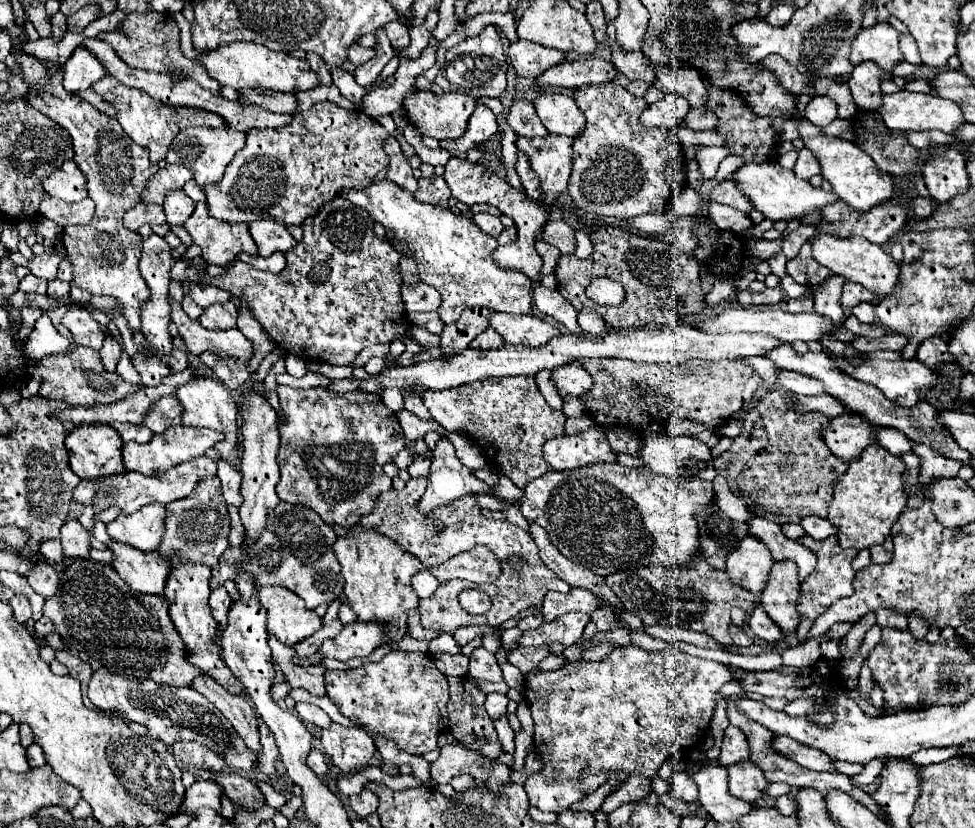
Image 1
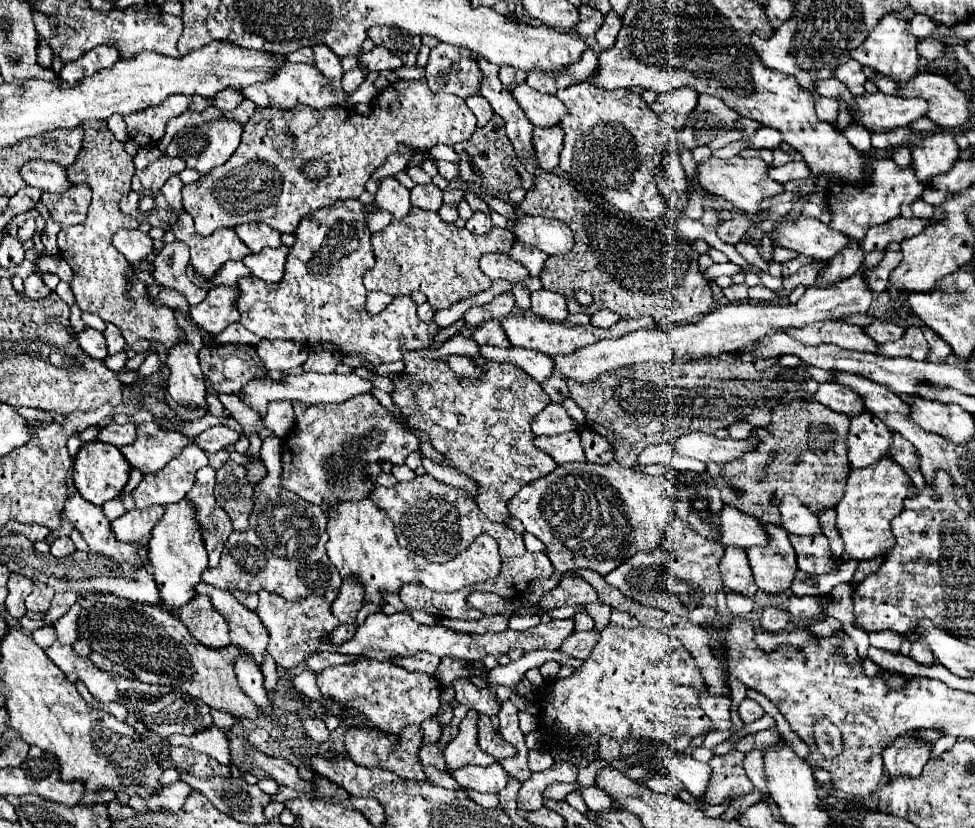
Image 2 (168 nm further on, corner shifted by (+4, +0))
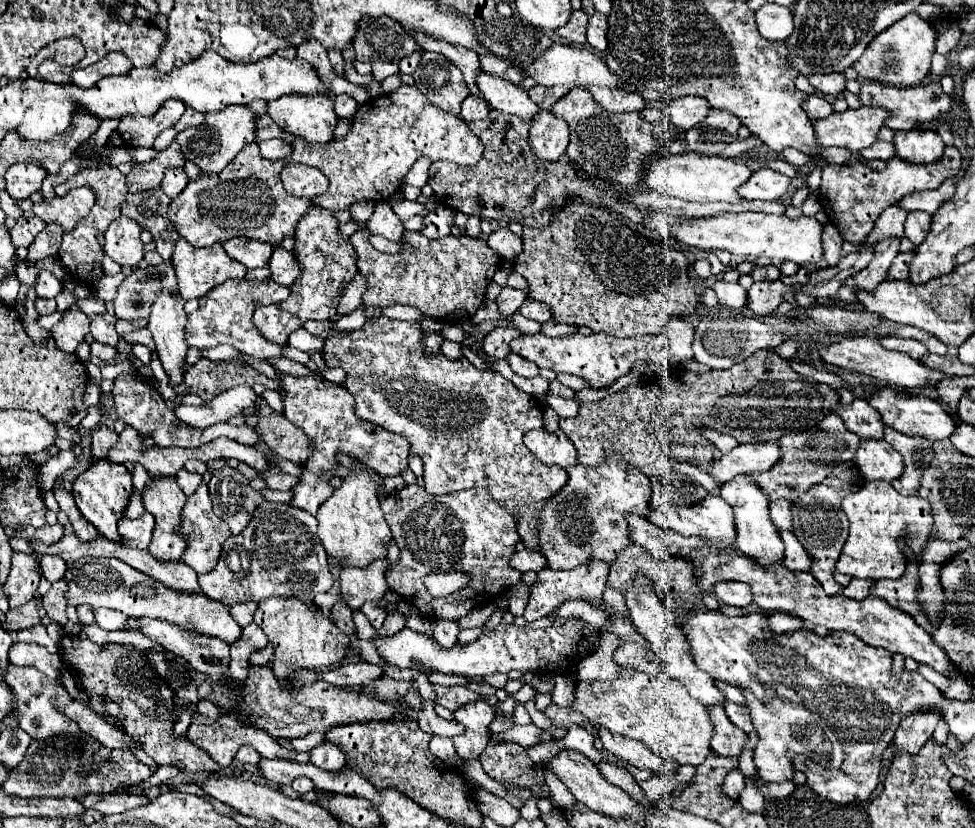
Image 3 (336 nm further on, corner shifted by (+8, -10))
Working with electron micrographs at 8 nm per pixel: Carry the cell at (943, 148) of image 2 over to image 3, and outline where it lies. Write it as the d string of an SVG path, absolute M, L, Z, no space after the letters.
M908 130L896 132L896 154L908 164L932 164L942 158L944 142L934 130Z

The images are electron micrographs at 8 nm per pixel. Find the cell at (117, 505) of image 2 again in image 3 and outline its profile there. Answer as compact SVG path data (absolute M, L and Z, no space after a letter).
M132 494L126 510L124 510L124 518L140 518L144 514L144 506L142 506L142 498Z

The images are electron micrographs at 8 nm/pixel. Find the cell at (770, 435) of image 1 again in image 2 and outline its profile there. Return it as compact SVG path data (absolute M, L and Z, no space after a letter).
M784 402L774 408L772 422L768 428L756 428L752 434L762 442L758 450L744 454L728 464L708 464L708 474L714 478L716 488L722 494L724 502L734 504L744 514L750 514L758 520L780 524L778 502L784 494L794 494L804 506L808 506L814 514L822 514L828 508L834 508L846 486L846 478L850 472L848 466L848 450L846 450L846 430L850 430L850 418L846 414L838 414L820 402Z

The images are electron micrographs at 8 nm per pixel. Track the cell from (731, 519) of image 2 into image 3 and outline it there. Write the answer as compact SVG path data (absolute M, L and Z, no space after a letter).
M708 496L706 500L702 500L696 506L690 508L678 508L678 506L670 506L670 508L652 508L648 520L656 526L662 528L670 528L680 532L682 536L698 536L704 542L712 542L712 544L720 544L726 548L734 548L734 540L736 540L736 524L734 524L734 512L730 508L730 504L726 504L720 496Z

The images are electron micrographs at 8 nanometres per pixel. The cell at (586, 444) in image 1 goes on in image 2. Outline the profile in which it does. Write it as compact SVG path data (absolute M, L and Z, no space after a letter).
M564 432L558 436L536 436L534 444L546 454L550 454L556 464L586 460L578 432Z

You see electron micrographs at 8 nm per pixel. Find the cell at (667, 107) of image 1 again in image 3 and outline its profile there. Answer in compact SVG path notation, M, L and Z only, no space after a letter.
M682 96L670 102L672 124L684 132L696 126L698 122L702 122L708 110L710 110L710 104L706 104L706 100L696 98L696 96Z

